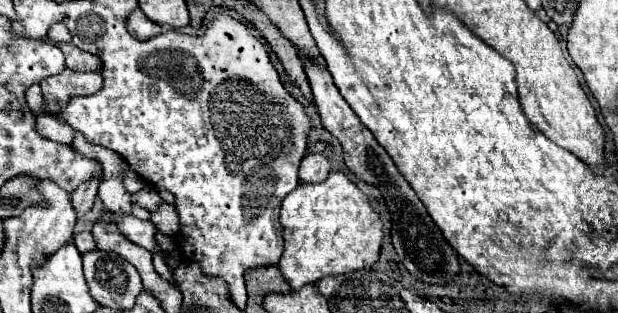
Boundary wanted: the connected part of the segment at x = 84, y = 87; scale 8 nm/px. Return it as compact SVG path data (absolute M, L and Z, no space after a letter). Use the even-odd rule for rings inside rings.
M65 68L63 72L39 82L39 86L47 114L63 120L63 108L67 108L69 98L97 94L103 88L103 76L99 72L77 72Z

